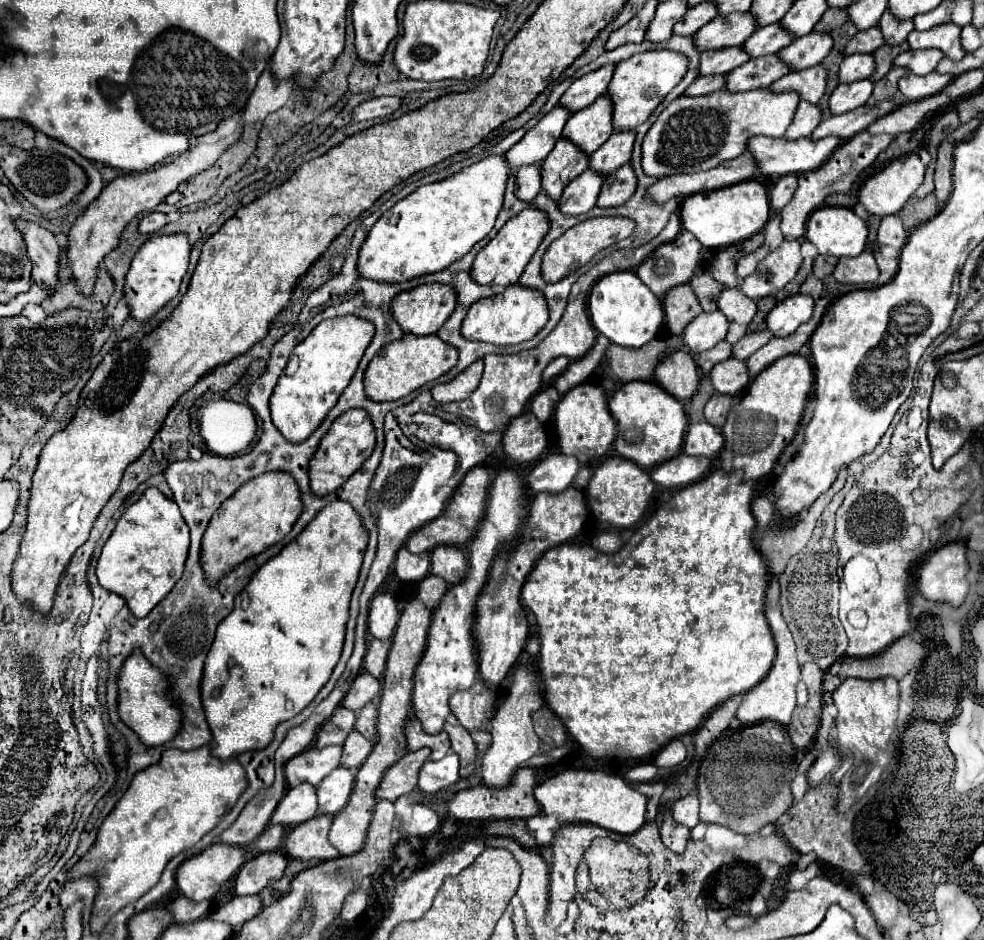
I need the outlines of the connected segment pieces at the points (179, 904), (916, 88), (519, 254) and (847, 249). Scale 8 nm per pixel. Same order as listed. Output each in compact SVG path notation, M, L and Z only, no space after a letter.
M177 897L169 905L169 911L173 911L175 923L191 923L191 921L197 921L201 917L207 917L205 913L209 913L209 907L211 907L209 901L191 903L187 897Z
M935 71L923 77L907 73L905 77L899 79L899 91L905 101L919 101L943 91L949 81L951 81L951 75L937 75Z
M525 209L519 215L511 217L501 229L499 233L477 253L475 263L471 267L471 279L477 285L489 285L493 289L507 289L509 285L515 285L517 279L521 277L521 271L525 269L525 265L529 263L531 255L537 251L543 235L547 233L549 223L545 213L537 211L537 209Z
M819 207L807 221L805 237L825 257L857 257L865 249L867 225L851 209Z

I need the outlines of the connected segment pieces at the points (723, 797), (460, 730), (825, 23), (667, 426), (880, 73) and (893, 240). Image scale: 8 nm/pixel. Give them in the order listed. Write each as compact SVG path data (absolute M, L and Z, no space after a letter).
M777 721L739 727L737 731L721 735L707 749L707 755L699 765L699 819L703 823L729 827L741 835L755 835L767 823L777 823L793 803L791 781L797 775L797 761L793 759L793 753L797 751L785 727Z
M445 725L445 731L449 733L451 739L451 749L459 755L461 759L461 767L459 767L459 775L461 779L467 779L469 775L475 773L477 769L477 753L475 753L475 741L471 739L469 731L465 731L465 727L461 725Z
M827 9L823 13L823 19L815 25L815 31L817 33L831 33L833 29L841 27L845 21L847 21L845 9Z
M629 381L609 399L609 411L617 421L615 449L621 457L637 463L641 469L657 467L665 459L673 459L681 451L687 429L687 415L679 399L673 399L663 387L653 381Z
M881 45L875 53L873 53L873 59L875 59L875 71L873 71L873 75L869 77L873 83L875 81L879 81L879 79L883 79L887 73L889 73L889 69L891 69L891 59L895 59L901 51L905 49L905 45L901 45L901 47L889 47L889 45Z
M897 215L883 217L879 231L877 231L877 243L901 249L905 245L905 241L907 241L907 231L903 229L901 219Z

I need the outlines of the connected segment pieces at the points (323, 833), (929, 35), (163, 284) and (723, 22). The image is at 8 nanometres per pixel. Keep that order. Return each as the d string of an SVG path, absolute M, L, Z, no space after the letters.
M313 817L297 825L285 839L287 855L295 859L321 859L321 861L339 857L337 849L327 839L331 823L333 823L331 817Z
M951 23L941 25L941 27L933 27L929 31L911 31L907 37L909 49L939 49L943 51L943 55L951 61L959 61L963 59L963 51L961 51L961 43L959 43L959 33L961 27L953 27Z
M171 233L171 235L159 235L145 241L139 251L133 257L133 263L129 267L129 273L125 277L127 303L131 307L131 315L137 321L145 321L151 315L155 315L167 301L171 301L179 293L179 285L183 275L189 267L189 255L191 255L191 241L185 233Z
M747 13L725 15L725 17L715 17L711 23L701 27L693 35L693 39L695 39L695 47L701 53L705 53L709 49L739 47L755 29L757 25L753 23L753 17L749 17Z

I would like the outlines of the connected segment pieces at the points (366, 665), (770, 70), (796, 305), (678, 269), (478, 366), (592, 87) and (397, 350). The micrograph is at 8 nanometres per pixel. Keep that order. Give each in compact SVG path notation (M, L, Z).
M375 639L363 659L363 669L365 673L373 675L373 677L381 677L385 671L385 661L387 661L387 651L389 651L389 641L379 641Z
M769 55L769 57L761 57L761 59L749 59L747 63L733 69L725 77L725 89L731 93L765 89L773 81L777 81L781 75L787 75L787 73L789 73L789 69L777 59L777 55Z
M791 295L789 299L777 303L773 311L767 315L765 323L773 337L791 335L801 323L805 323L813 313L813 297L811 295Z
M681 231L675 241L655 249L637 267L637 277L657 297L663 297L669 289L689 283L699 261L699 251L701 243L689 231Z
M477 361L471 367L467 367L463 373L459 373L453 381L443 383L443 385L435 385L431 389L431 395L441 405L453 403L453 401L463 401L477 389L481 373L483 373L483 361Z
M601 67L577 81L573 81L573 85L563 93L563 97L559 99L561 107L567 107L569 113L577 113L585 107L589 107L597 97L601 97L605 93L605 87L609 85L609 79L613 75L613 67Z
M403 335L397 343L389 343L383 347L369 363L367 375L363 375L363 385L365 385L365 395L369 395L371 401L383 403L383 401L395 401L401 397L407 397L421 385L435 381L449 369L453 369L457 363L457 349L443 343L437 335Z

